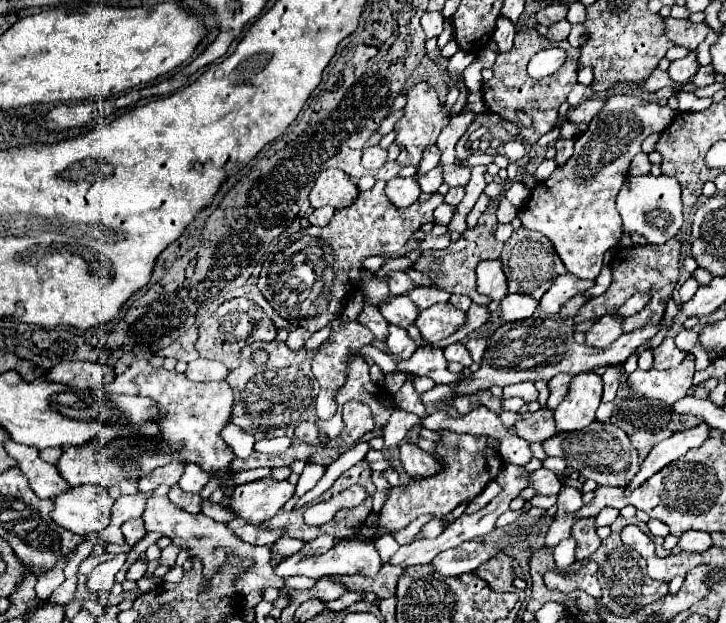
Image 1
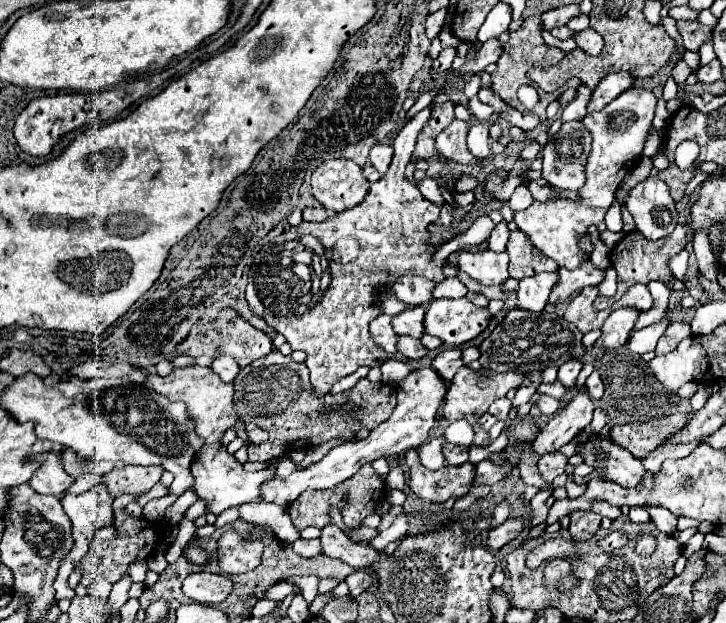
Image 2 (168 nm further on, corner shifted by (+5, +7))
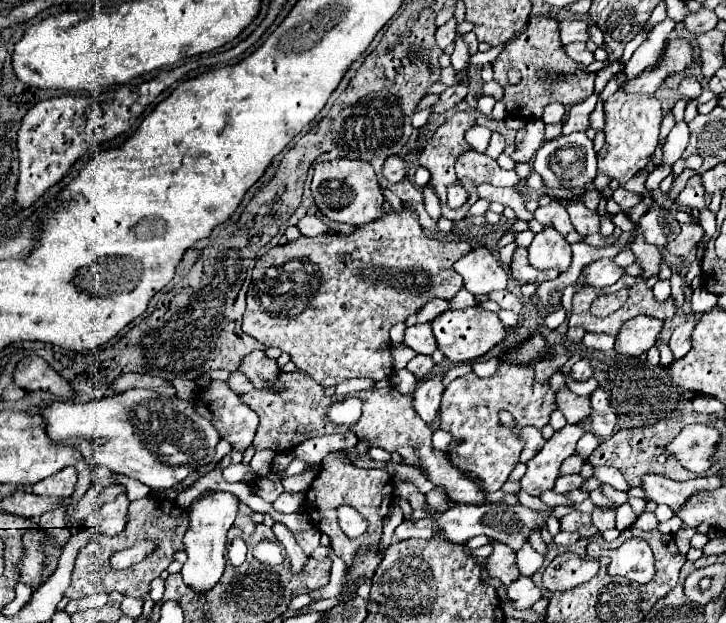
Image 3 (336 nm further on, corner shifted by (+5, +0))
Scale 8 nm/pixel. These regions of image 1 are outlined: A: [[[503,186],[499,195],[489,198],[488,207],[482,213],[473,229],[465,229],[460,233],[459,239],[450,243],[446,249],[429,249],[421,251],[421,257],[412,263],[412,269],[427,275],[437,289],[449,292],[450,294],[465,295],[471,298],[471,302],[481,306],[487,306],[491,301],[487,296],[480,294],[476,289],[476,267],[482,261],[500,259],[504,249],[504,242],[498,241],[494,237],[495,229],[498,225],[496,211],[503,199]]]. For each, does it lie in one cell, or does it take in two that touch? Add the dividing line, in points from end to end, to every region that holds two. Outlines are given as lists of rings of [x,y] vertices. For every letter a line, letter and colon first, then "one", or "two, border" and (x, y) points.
A: one

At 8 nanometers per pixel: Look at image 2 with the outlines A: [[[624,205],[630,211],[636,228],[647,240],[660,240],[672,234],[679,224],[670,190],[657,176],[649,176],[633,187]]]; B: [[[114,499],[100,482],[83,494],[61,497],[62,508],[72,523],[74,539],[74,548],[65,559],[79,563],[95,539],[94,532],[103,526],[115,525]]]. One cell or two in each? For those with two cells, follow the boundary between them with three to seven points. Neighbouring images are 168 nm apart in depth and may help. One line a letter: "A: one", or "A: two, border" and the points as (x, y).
A: one
B: one

